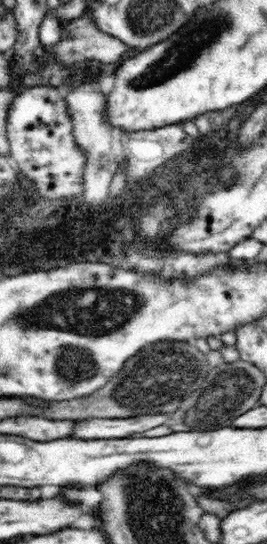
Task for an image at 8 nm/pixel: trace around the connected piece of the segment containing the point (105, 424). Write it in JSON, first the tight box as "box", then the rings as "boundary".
{"box":[72,414,170,439],"boundary":[[[144,414],[136,417],[100,419],[78,419],[74,421],[72,437],[76,439],[124,439],[138,433],[144,433],[148,429],[154,429],[158,425],[167,423],[170,415]]]}

